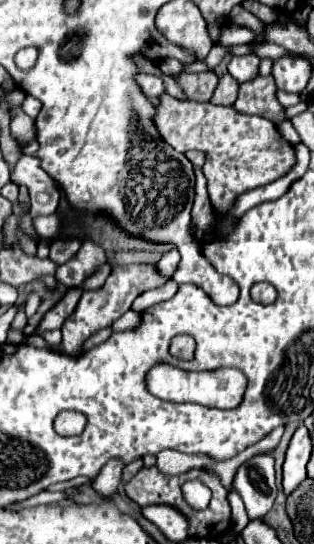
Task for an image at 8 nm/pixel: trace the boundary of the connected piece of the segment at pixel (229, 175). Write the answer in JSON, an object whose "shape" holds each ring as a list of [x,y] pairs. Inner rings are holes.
{"shape":[[[168,93],[160,95],[154,109],[154,125],[166,143],[181,153],[185,153],[187,148],[206,153],[204,175],[208,179],[208,195],[216,211],[226,211],[236,195],[286,175],[294,165],[294,147],[282,139],[276,125],[266,117],[240,113],[232,105],[218,107],[212,103],[180,101]]]}

